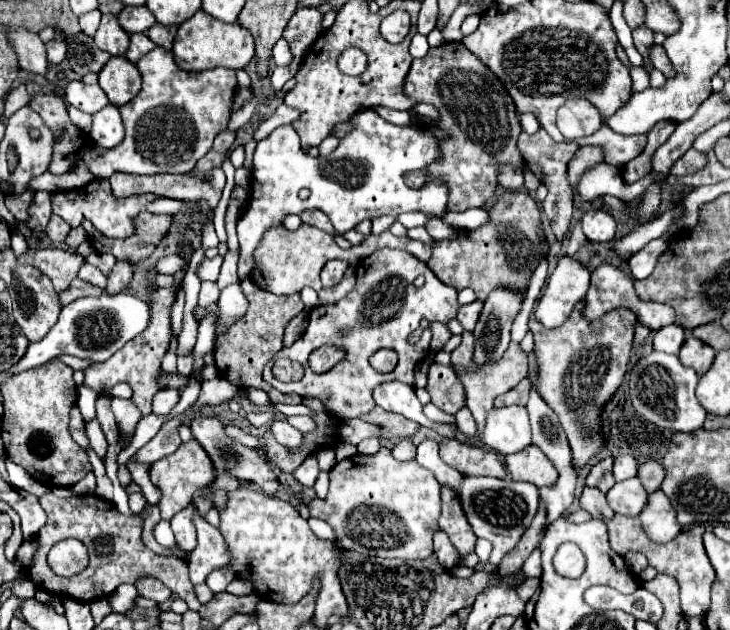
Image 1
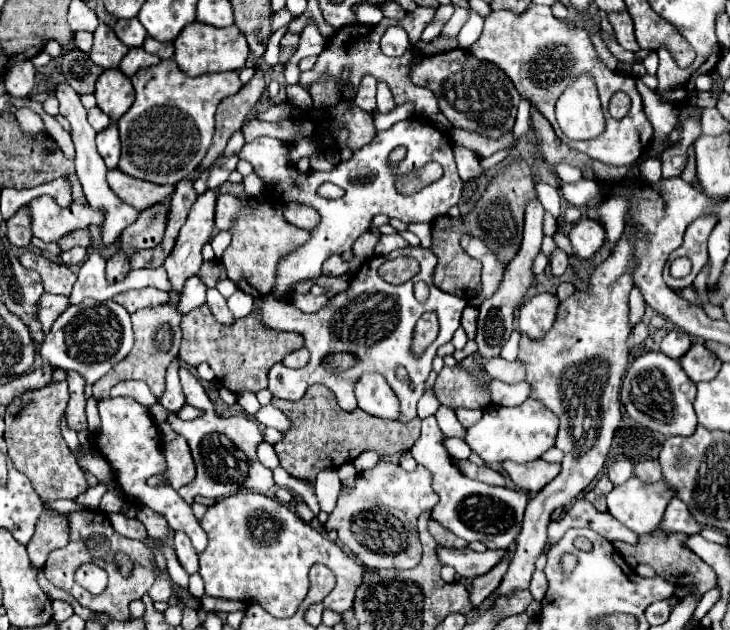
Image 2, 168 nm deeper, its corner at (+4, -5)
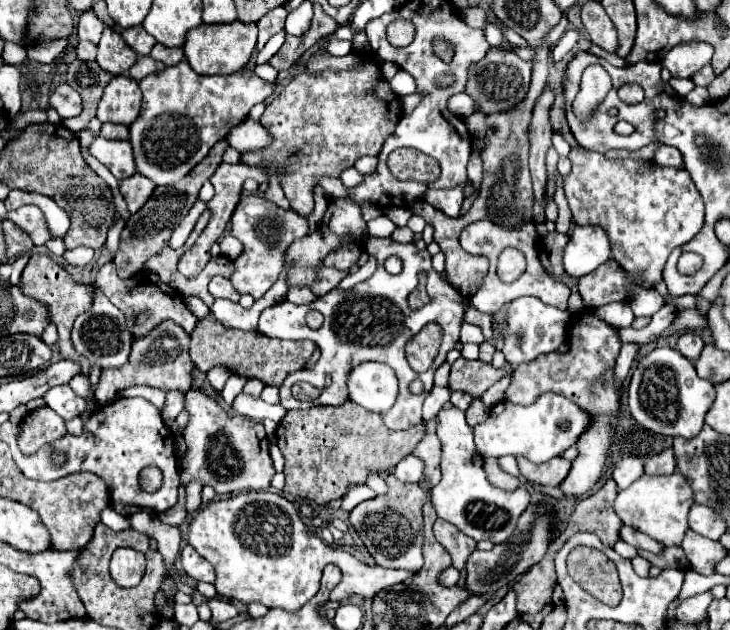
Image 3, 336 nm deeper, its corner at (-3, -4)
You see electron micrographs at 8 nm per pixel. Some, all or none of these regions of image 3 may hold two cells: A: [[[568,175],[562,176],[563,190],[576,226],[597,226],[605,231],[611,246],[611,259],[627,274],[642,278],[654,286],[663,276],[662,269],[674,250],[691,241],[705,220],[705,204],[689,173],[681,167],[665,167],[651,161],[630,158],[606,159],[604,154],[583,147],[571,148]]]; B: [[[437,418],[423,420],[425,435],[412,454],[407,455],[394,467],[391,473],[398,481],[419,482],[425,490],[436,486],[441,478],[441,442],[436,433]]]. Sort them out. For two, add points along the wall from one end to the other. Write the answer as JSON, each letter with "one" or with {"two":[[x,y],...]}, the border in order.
{"A":"one","B":{"two":[[410,454],[413,454],[422,462],[422,473],[419,476],[419,481]]}}

